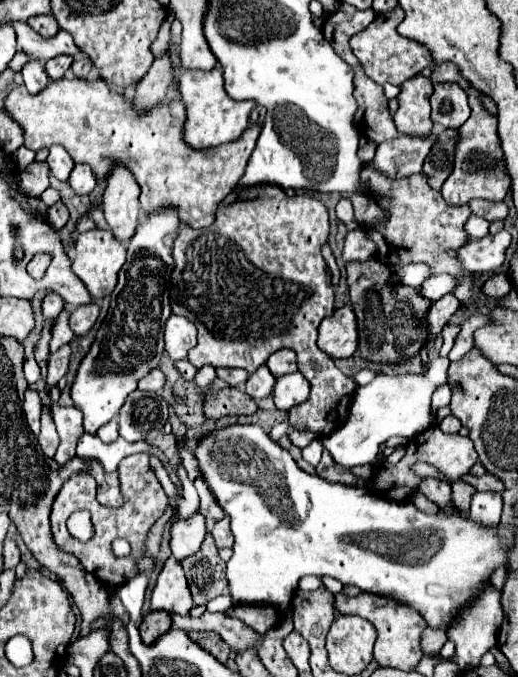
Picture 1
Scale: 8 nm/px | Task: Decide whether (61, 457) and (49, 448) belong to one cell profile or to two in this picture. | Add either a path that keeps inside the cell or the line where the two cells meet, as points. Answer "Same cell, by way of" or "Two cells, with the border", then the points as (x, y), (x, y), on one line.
Two cells, with the border (49, 407), (55, 428), (57, 429), (59, 435), (59, 447), (56, 451), (56, 454), (54, 455), (54, 458)

